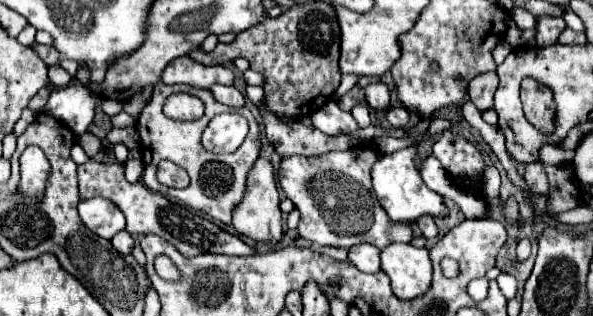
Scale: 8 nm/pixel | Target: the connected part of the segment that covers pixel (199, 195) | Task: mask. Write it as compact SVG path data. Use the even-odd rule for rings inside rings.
M158 82L154 86L154 94L152 94L152 100L148 102L148 106L142 110L142 118L144 118L144 124L148 128L148 154L142 156L142 162L144 162L144 174L142 174L142 180L144 184L166 196L166 198L178 198L182 200L184 204L192 206L194 210L204 210L206 214L218 218L220 222L224 224L230 224L232 220L232 210L234 206L242 200L244 196L244 190L246 190L246 176L254 164L254 160L260 156L260 126L254 118L254 114L248 110L248 108L242 108L242 110L236 110L236 108L230 108L230 106L224 106L220 104L210 90L198 90L198 88L184 85L168 85L164 82ZM174 92L188 92L188 94L196 94L198 98L202 98L206 102L206 114L196 120L196 122L178 122L178 120L170 120L164 116L162 112L162 106L166 102L166 98ZM228 110L234 110L234 112L240 112L246 120L248 120L248 126L250 126L250 132L246 136L246 140L242 142L242 146L234 152L234 154L212 154L208 152L202 142L200 142L200 136L202 136L202 130L206 128L206 122L212 120L212 116L220 114L220 112L228 112ZM160 160L170 160L182 168L186 168L186 172L190 174L190 186L184 188L184 190L172 190L172 188L166 188L158 182L156 178L156 166Z

